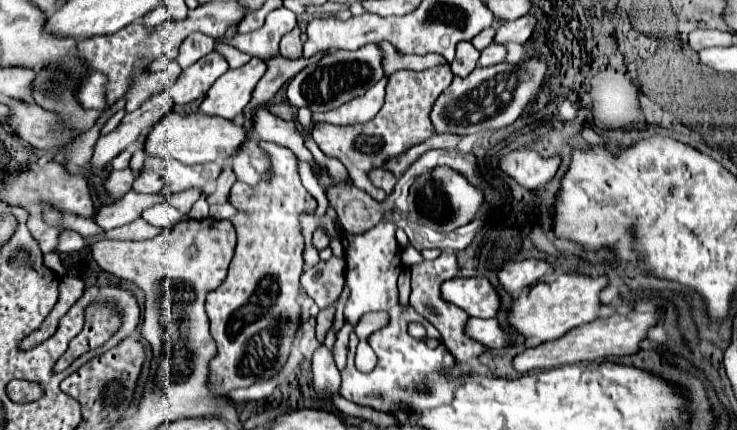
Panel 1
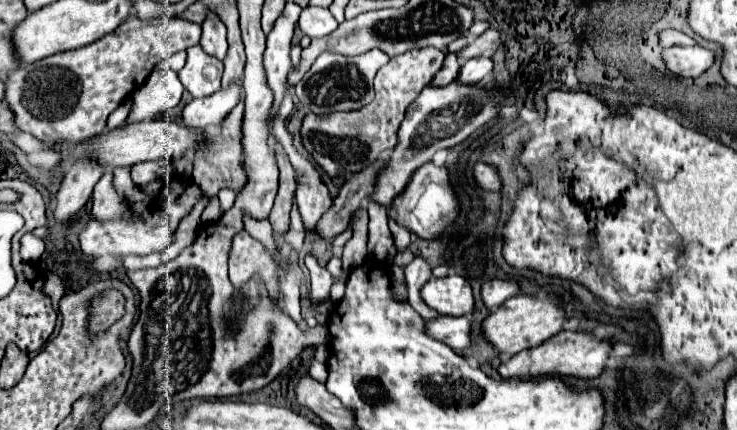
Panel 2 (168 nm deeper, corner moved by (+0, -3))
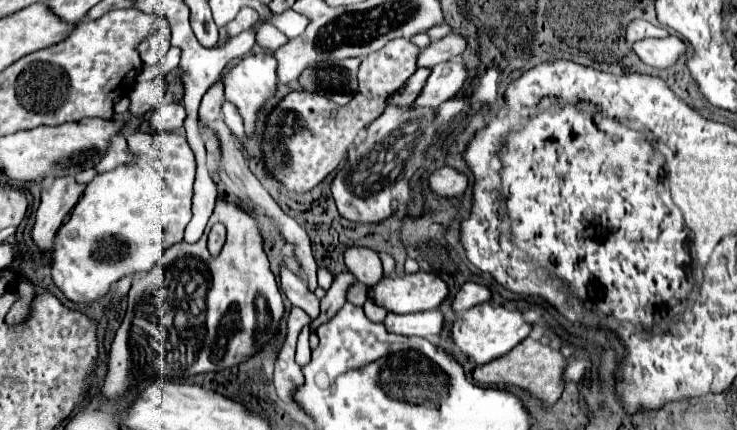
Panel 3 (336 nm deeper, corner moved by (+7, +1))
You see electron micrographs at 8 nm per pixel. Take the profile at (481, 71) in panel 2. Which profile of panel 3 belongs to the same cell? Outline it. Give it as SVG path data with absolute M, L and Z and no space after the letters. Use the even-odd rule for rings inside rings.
M443 62L433 66L425 88L409 108L437 108L441 102L453 98L467 78L467 70L461 62Z

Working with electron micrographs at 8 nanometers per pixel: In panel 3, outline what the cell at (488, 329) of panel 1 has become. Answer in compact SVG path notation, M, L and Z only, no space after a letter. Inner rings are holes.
M425 310L413 314L387 314L383 320L387 332L401 336L421 336L431 338L441 332L443 316L439 310Z

